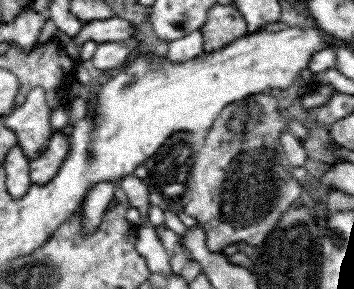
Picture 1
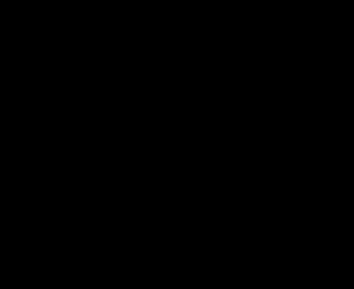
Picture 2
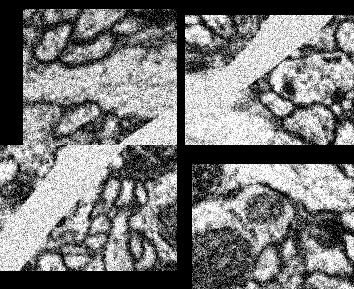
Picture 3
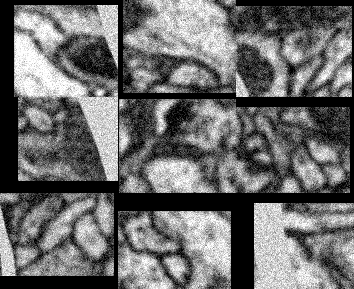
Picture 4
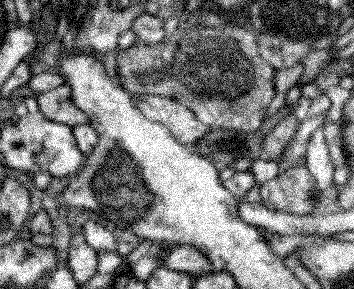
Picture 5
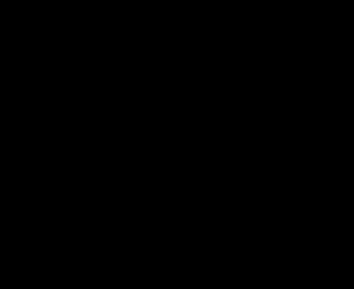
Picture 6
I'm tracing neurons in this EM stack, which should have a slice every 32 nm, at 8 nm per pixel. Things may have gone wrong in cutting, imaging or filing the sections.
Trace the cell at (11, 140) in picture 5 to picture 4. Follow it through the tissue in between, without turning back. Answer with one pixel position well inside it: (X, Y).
(123, 275)

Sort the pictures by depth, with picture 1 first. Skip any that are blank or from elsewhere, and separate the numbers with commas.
1, 3, 4, 5

